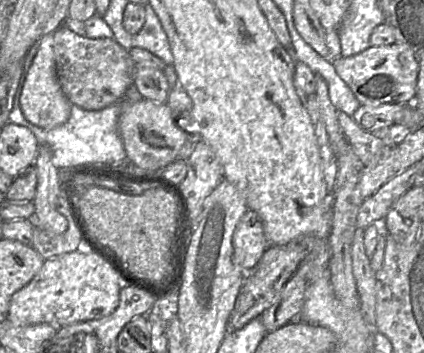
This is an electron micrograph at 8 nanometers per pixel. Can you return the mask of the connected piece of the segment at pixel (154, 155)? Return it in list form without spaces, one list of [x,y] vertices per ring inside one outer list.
[[[144,98],[135,102],[124,99],[120,102],[123,105],[118,120],[118,132],[128,160],[148,171],[162,171],[177,159],[187,141],[185,133],[177,126],[170,107]]]

